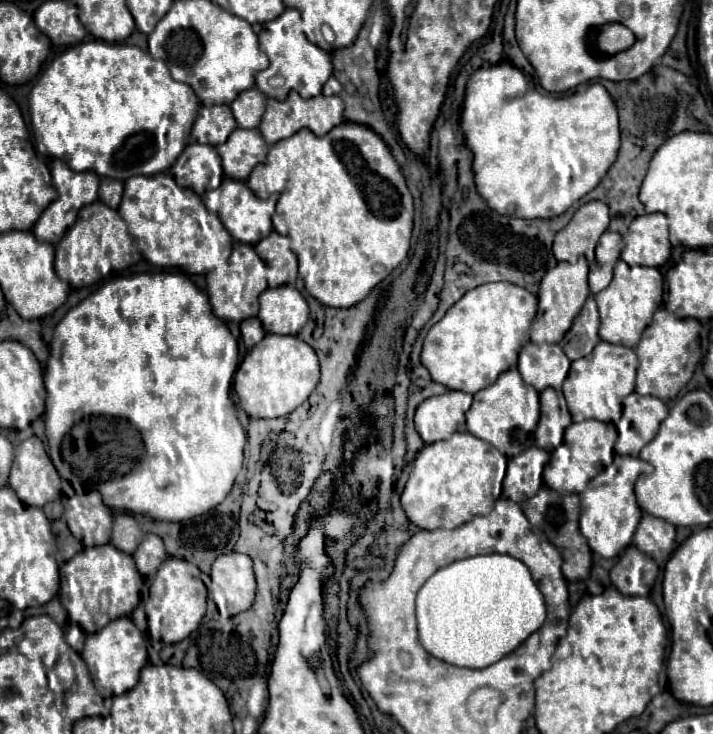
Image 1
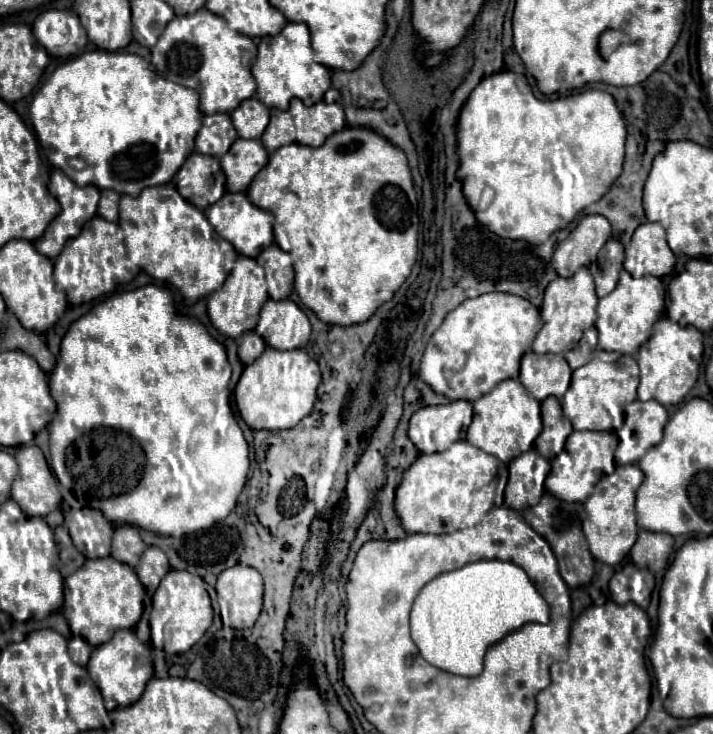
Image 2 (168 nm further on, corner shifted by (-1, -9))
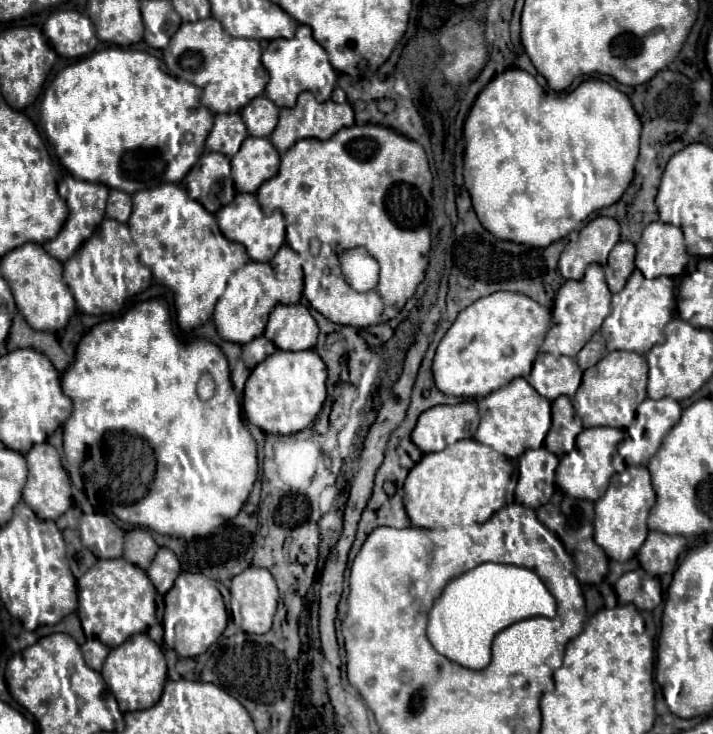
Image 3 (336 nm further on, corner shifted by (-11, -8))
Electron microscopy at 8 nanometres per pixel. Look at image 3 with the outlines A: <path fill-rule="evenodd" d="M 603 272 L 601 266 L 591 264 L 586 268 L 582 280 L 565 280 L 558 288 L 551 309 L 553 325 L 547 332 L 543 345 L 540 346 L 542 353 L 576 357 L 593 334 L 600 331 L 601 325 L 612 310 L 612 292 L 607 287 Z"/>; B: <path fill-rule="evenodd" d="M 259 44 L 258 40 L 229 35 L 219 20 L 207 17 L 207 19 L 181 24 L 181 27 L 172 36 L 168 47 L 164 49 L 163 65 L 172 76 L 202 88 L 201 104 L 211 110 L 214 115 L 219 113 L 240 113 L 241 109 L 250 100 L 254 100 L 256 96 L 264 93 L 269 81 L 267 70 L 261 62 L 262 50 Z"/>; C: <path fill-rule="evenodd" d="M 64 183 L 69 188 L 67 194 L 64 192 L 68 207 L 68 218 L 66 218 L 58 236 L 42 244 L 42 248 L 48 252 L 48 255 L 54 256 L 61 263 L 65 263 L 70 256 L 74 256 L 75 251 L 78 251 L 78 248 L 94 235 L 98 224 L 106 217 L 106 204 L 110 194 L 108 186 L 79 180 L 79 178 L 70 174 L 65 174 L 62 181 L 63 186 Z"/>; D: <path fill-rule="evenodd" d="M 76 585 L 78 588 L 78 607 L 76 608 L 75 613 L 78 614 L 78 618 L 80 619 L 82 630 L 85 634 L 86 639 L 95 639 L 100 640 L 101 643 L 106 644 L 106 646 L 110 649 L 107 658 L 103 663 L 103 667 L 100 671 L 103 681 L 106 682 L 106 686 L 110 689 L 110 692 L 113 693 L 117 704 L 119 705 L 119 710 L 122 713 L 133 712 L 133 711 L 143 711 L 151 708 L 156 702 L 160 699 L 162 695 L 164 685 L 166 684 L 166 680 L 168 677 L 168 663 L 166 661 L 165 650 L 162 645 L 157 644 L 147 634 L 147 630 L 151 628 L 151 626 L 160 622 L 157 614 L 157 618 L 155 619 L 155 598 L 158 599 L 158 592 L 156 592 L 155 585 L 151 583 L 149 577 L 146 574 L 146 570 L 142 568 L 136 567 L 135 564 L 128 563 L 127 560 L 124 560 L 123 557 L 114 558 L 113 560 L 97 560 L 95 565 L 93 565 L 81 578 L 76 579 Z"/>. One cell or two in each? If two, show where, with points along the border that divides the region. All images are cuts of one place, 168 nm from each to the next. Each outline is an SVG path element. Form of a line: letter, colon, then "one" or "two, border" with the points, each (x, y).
A: one
B: one
C: one
D: two, border (146, 633), (143, 631), (134, 633), (119, 645), (109, 648)

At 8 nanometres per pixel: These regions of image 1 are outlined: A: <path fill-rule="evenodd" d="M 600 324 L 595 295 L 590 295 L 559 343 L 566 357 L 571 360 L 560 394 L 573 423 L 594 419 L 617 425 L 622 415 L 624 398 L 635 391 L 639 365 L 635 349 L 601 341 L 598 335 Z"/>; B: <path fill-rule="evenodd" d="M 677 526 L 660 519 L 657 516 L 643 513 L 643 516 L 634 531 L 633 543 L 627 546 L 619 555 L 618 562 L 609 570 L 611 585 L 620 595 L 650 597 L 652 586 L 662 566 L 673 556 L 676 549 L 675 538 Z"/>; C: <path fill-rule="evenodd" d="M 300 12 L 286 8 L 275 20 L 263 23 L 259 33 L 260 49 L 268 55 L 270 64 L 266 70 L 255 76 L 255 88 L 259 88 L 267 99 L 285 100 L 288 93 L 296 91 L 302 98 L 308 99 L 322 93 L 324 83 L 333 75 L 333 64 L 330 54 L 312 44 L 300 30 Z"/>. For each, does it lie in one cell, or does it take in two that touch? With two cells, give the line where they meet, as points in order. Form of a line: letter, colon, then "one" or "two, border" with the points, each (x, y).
A: two, border (600, 340), (588, 355), (571, 361)
B: two, border (632, 544), (647, 553), (661, 566)
C: one

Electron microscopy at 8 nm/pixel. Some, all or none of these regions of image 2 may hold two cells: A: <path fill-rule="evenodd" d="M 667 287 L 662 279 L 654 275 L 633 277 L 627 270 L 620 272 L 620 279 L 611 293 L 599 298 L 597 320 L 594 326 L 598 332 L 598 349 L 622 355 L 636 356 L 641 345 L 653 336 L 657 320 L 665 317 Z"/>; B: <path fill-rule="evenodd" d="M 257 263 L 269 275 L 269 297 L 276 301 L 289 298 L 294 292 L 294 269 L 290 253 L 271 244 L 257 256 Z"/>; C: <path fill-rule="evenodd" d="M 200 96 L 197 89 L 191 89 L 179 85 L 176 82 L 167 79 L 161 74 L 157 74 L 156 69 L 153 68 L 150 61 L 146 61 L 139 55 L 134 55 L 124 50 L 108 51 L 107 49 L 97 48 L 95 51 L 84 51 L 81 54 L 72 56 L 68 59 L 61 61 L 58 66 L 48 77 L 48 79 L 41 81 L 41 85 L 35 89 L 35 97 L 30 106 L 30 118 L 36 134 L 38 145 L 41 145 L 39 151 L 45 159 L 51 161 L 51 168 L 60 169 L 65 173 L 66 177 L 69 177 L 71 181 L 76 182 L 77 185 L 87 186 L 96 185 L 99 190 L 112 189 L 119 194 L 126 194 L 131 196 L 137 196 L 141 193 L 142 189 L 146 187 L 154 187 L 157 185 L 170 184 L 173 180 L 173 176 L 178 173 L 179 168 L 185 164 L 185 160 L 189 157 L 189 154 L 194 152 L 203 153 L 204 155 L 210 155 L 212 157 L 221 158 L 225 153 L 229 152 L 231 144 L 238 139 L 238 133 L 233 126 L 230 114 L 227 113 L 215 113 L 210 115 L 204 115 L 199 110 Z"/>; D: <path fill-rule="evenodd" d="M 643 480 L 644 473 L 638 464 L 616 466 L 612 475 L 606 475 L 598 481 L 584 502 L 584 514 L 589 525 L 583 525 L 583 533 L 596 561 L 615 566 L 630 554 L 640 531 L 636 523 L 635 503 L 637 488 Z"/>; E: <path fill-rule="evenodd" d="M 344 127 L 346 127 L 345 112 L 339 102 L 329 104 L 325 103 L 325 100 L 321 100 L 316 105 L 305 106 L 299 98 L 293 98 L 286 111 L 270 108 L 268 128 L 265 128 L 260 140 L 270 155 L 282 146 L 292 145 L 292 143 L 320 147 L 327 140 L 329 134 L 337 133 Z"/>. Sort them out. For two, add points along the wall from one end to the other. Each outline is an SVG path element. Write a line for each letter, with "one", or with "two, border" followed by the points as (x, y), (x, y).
A: one
B: one
C: two, border (204, 115), (201, 126), (194, 138), (196, 151)
D: one
E: one

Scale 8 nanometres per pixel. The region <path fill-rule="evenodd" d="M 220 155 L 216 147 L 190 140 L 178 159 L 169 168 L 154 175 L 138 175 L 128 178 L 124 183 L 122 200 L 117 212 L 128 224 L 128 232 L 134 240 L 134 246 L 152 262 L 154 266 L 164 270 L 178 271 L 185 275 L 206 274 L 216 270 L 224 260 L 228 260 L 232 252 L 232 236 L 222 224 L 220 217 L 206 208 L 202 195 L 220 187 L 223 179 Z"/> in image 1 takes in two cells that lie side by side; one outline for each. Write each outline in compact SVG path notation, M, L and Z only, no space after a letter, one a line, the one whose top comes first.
M193 140L169 168L169 173L176 184L192 189L200 197L219 188L224 177L216 147Z
M169 171L132 176L123 183L123 196L117 212L126 220L134 246L154 266L194 275L212 272L228 260L234 240L225 224L217 214L208 211L202 197L192 189L176 184Z

